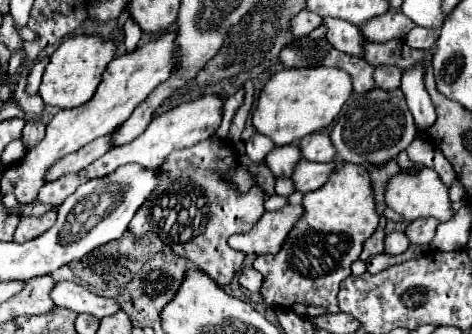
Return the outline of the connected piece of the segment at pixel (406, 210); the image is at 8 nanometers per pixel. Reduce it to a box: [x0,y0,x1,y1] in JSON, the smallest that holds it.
[384,168,454,222]

